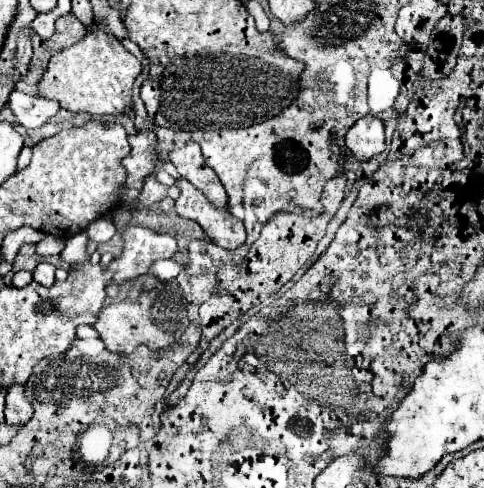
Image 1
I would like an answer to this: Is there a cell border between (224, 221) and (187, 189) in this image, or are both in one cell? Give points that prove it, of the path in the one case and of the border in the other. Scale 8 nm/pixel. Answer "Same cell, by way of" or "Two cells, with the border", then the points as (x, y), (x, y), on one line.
Same cell, by way of (206, 207)

